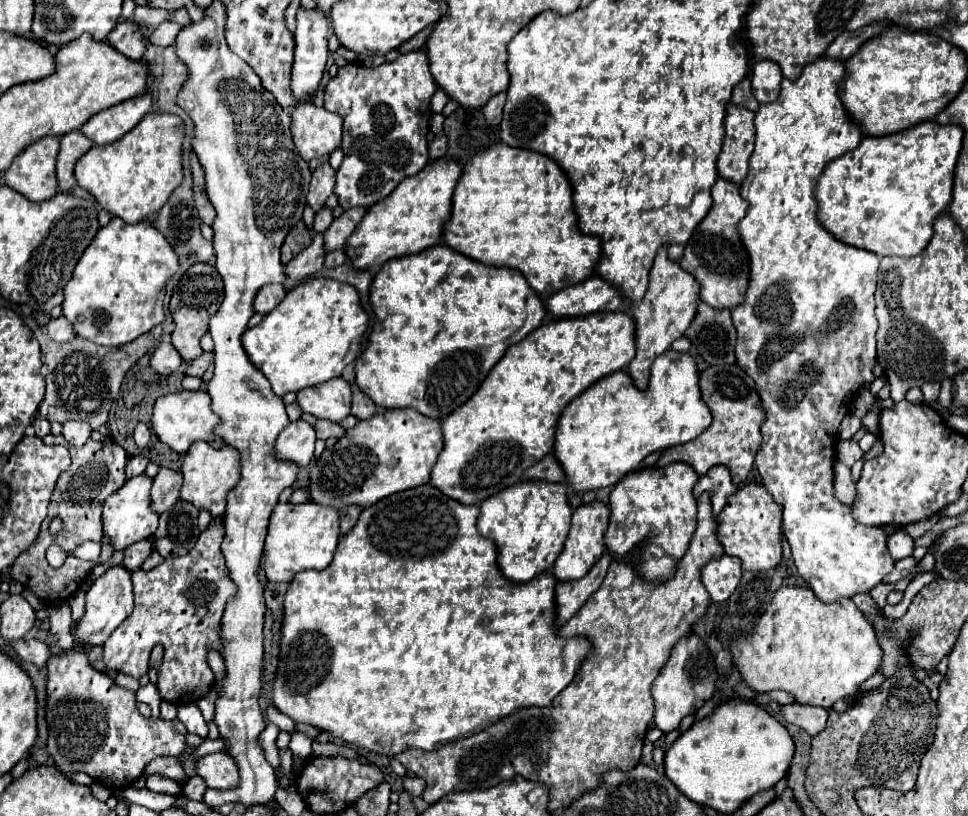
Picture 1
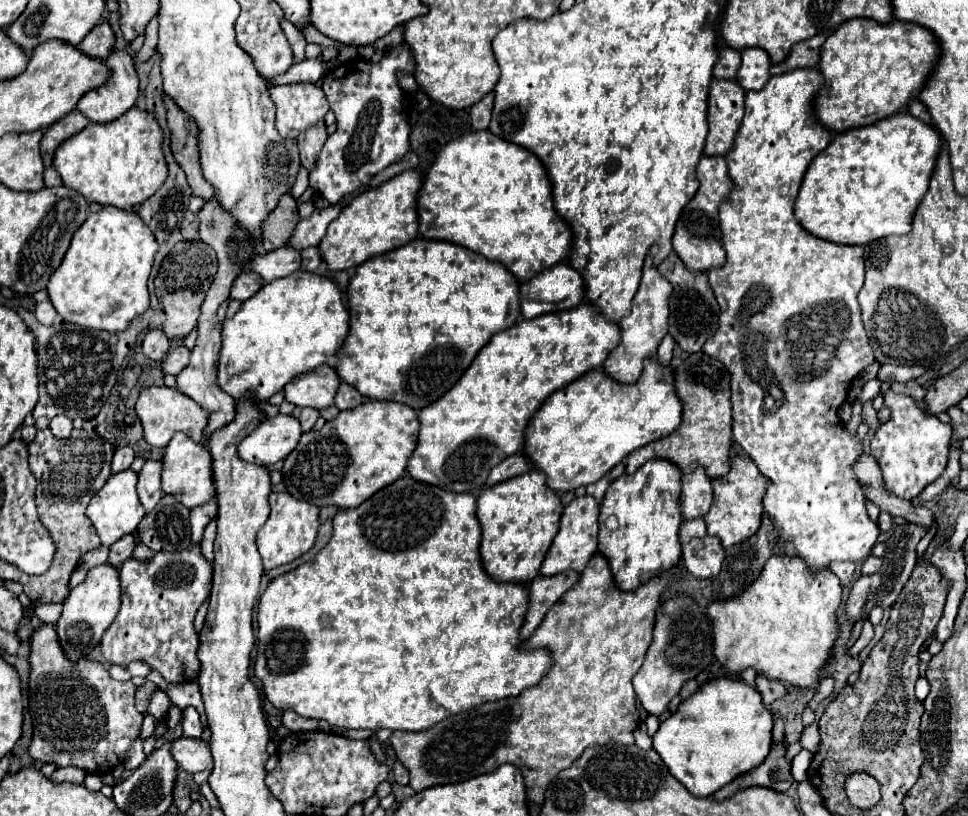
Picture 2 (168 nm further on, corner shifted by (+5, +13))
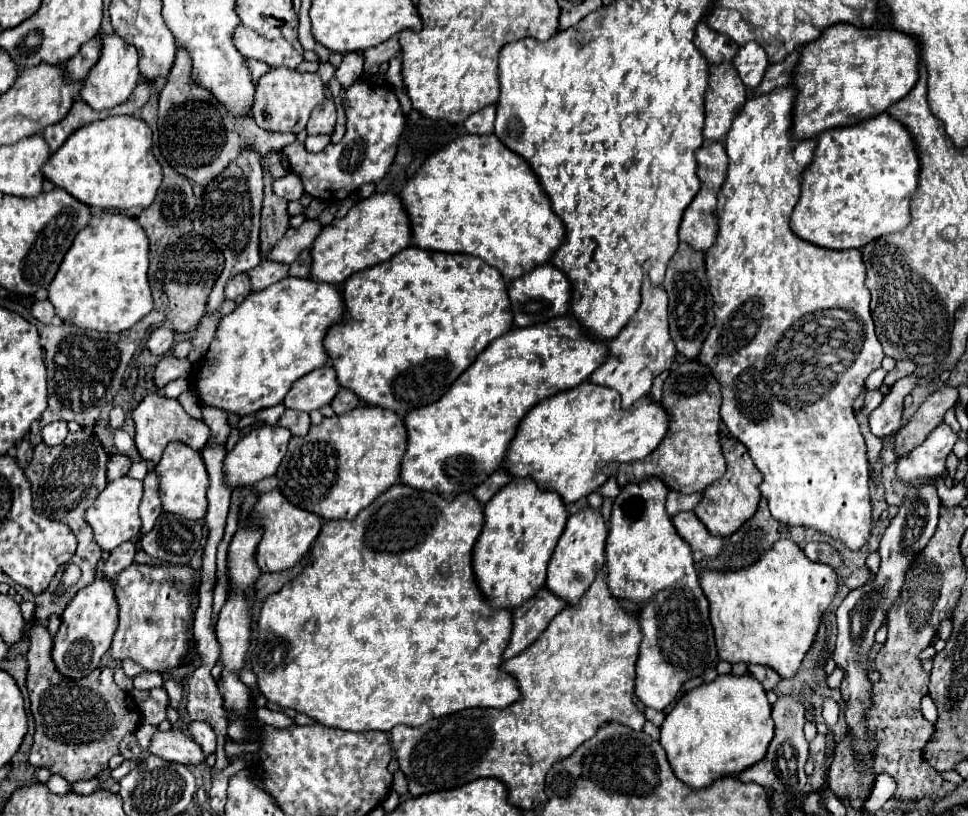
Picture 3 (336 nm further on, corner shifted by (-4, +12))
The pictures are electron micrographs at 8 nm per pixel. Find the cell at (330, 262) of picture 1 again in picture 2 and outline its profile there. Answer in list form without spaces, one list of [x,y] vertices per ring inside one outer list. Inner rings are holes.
[[[306,248],[302,250],[302,270],[308,270],[308,272],[314,272],[320,264],[322,264],[322,258],[318,254],[318,248]]]

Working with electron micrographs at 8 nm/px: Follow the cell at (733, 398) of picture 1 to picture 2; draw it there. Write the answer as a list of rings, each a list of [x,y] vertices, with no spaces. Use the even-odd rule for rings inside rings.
[[[704,352],[690,354],[676,370],[674,370],[674,388],[680,394],[680,402],[684,404],[682,424],[676,432],[646,444],[632,452],[626,458],[626,474],[634,474],[644,462],[660,458],[676,464],[682,474],[688,474],[696,468],[704,468],[710,478],[724,476],[730,470],[730,446],[732,446],[732,408],[730,408],[730,376],[726,368],[706,356]]]

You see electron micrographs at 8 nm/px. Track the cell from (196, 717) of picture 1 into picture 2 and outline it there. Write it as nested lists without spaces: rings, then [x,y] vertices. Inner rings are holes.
[[[184,708],[182,712],[182,736],[190,736],[190,738],[200,738],[204,728],[200,724],[200,716],[196,712],[196,708]]]

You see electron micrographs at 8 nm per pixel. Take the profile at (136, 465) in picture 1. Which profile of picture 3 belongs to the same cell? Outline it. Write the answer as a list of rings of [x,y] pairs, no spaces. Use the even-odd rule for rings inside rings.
[[[111,455],[111,459],[109,459],[109,469],[107,469],[109,481],[115,481],[115,479],[127,475],[131,463],[133,463],[133,461],[131,461],[127,455]]]

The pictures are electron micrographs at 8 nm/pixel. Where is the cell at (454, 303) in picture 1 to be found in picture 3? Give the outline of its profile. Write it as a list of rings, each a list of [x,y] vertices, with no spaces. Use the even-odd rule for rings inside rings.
[[[415,245],[403,249],[389,261],[383,261],[375,267],[369,267],[365,271],[359,271],[351,275],[345,283],[343,289],[343,299],[345,299],[345,317],[341,323],[333,325],[325,337],[325,349],[329,357],[333,359],[333,369],[337,371],[337,379],[345,389],[351,389],[357,393],[367,405],[377,405],[385,409],[393,409],[401,417],[405,417],[413,409],[421,409],[425,405],[431,405],[433,401],[441,399],[449,387],[455,383],[455,379],[475,361],[475,357],[497,337],[505,335],[513,327],[513,311],[507,295],[507,283],[501,277],[497,269],[493,269],[489,263],[481,261],[479,257],[465,255],[465,253],[441,253],[441,251],[429,251],[429,249],[419,249]]]

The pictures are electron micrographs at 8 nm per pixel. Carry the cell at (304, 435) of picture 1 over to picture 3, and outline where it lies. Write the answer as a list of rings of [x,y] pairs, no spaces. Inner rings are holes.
[[[261,425],[257,429],[253,429],[251,433],[247,433],[245,437],[241,437],[241,441],[235,445],[233,451],[227,453],[225,457],[225,475],[227,475],[227,483],[231,487],[237,485],[253,485],[263,477],[275,475],[281,459],[287,453],[289,447],[289,439],[291,439],[291,431],[281,427],[281,425]]]

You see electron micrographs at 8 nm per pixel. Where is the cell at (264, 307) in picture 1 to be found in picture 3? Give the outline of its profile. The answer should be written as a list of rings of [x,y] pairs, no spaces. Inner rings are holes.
[[[241,273],[241,275],[233,277],[233,279],[229,281],[229,285],[225,285],[225,287],[227,287],[227,289],[225,289],[225,297],[227,297],[227,299],[239,299],[239,297],[247,297],[247,295],[253,293],[253,289],[251,289],[251,279],[249,279],[247,273]]]

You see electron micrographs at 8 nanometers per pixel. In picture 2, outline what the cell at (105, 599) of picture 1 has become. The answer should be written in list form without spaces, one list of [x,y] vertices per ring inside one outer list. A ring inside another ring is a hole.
[[[110,564],[90,568],[86,580],[70,590],[62,606],[62,616],[56,622],[56,634],[64,650],[64,656],[68,656],[72,662],[78,662],[80,658],[88,656],[88,652],[100,644],[104,630],[114,622],[118,610],[120,610],[118,570],[112,568]]]

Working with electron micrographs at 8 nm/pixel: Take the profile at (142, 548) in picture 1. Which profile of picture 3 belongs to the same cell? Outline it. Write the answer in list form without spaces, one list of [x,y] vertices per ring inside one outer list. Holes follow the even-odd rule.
[[[133,541],[121,543],[117,549],[111,551],[111,557],[105,561],[103,575],[109,575],[109,579],[115,579],[123,569],[127,569],[135,561],[137,545]]]

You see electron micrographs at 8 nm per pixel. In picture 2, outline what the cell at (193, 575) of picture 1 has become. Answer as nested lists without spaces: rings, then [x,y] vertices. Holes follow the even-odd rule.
[[[192,544],[188,550],[182,552],[160,552],[144,562],[130,558],[120,566],[118,574],[120,574],[120,588],[122,588],[122,606],[100,642],[102,656],[106,658],[106,662],[128,666],[134,660],[142,660],[152,670],[158,670],[166,682],[178,684],[178,682],[194,680],[200,672],[200,662],[196,656],[198,634],[192,630],[192,622],[196,610],[206,600],[212,582],[212,566],[204,560],[200,546]]]

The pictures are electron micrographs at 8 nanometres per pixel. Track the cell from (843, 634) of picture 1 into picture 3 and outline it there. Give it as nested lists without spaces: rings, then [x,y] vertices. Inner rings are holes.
[[[779,539],[761,561],[753,563],[741,573],[701,573],[701,587],[711,607],[711,625],[715,629],[717,653],[727,663],[759,663],[775,669],[781,677],[795,677],[807,651],[811,649],[823,613],[837,595],[839,579],[833,567],[821,561],[807,559],[805,551],[791,539]]]

